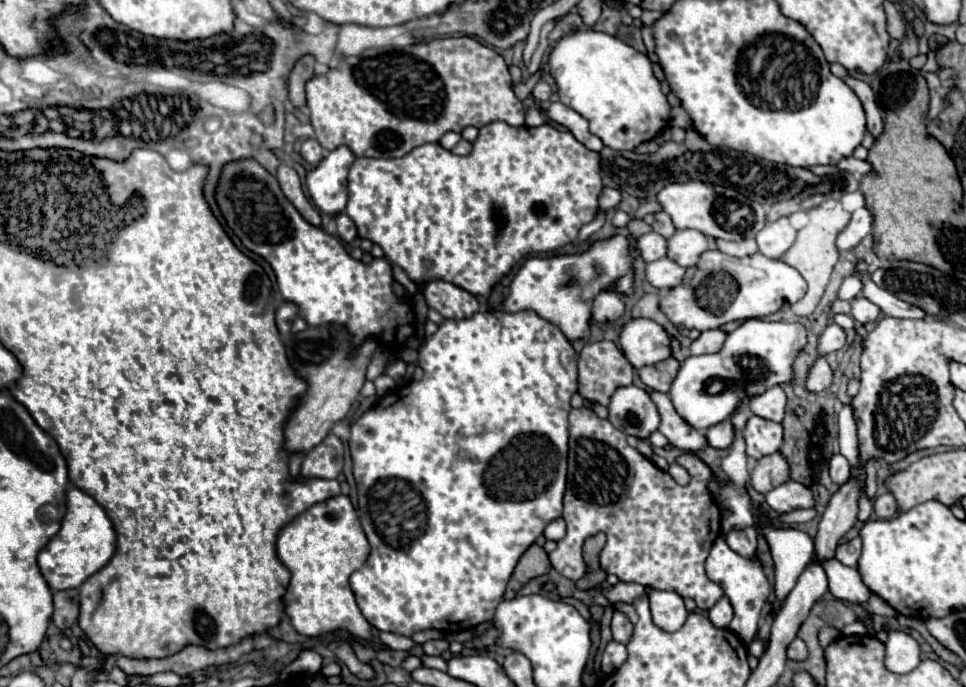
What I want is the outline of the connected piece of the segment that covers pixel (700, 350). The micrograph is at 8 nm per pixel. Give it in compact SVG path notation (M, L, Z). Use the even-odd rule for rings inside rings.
M713 328L713 330L703 330L699 338L695 338L691 342L691 354L711 354L715 350L719 350L719 346L723 346L727 334L719 328Z

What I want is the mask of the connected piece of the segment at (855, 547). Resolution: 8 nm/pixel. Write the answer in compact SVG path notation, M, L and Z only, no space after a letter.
M855 536L853 540L839 544L837 550L835 550L835 558L837 558L839 562L855 568L855 566L857 566L857 560L859 560L859 556L861 556L861 544L863 544L863 542L861 542L861 536Z

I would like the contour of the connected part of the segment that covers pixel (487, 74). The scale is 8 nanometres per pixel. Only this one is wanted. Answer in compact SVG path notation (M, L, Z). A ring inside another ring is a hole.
M471 36L449 38L435 38L409 46L367 48L361 56L347 56L339 66L313 76L305 84L305 90L311 124L319 144L327 150L345 144L359 158L399 158L421 144L439 142L449 130L461 132L467 126L483 128L495 120L523 126L525 108L513 92L509 66L503 56Z

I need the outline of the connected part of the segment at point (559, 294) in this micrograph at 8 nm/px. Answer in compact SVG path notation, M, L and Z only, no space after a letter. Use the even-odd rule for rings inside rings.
M615 234L605 240L595 240L581 254L563 254L529 258L521 270L515 274L509 286L509 296L503 300L505 312L533 310L547 322L561 328L567 340L585 340L589 338L589 322L591 322L591 306L597 294L613 286L613 290L621 296L633 296L633 264L635 254L631 252L629 238L625 234Z

